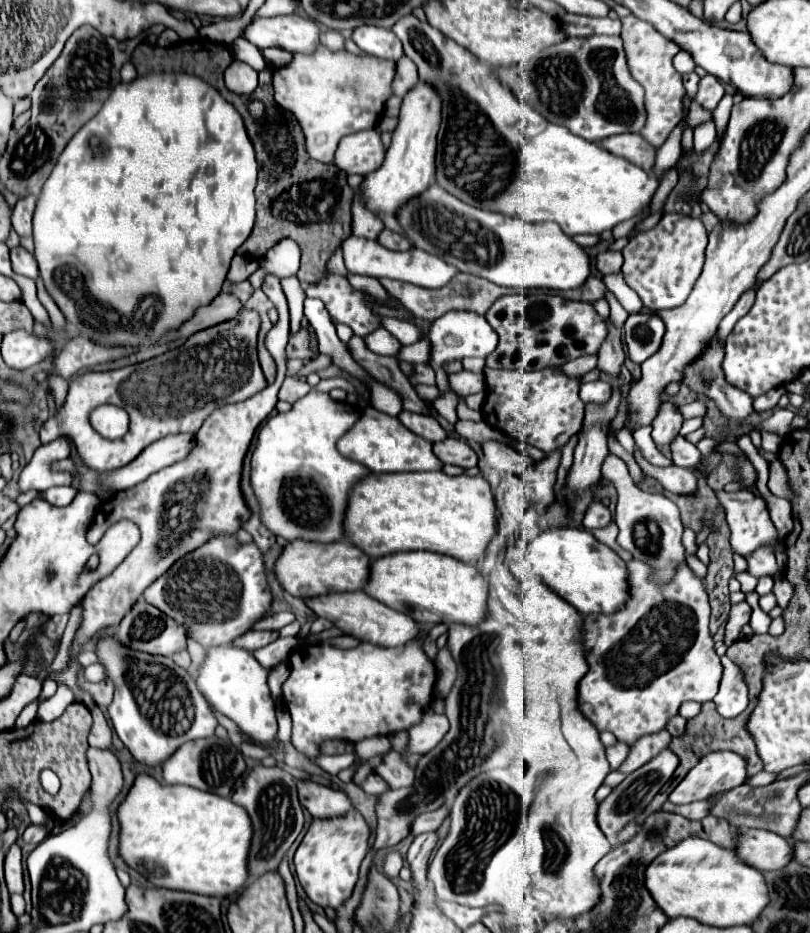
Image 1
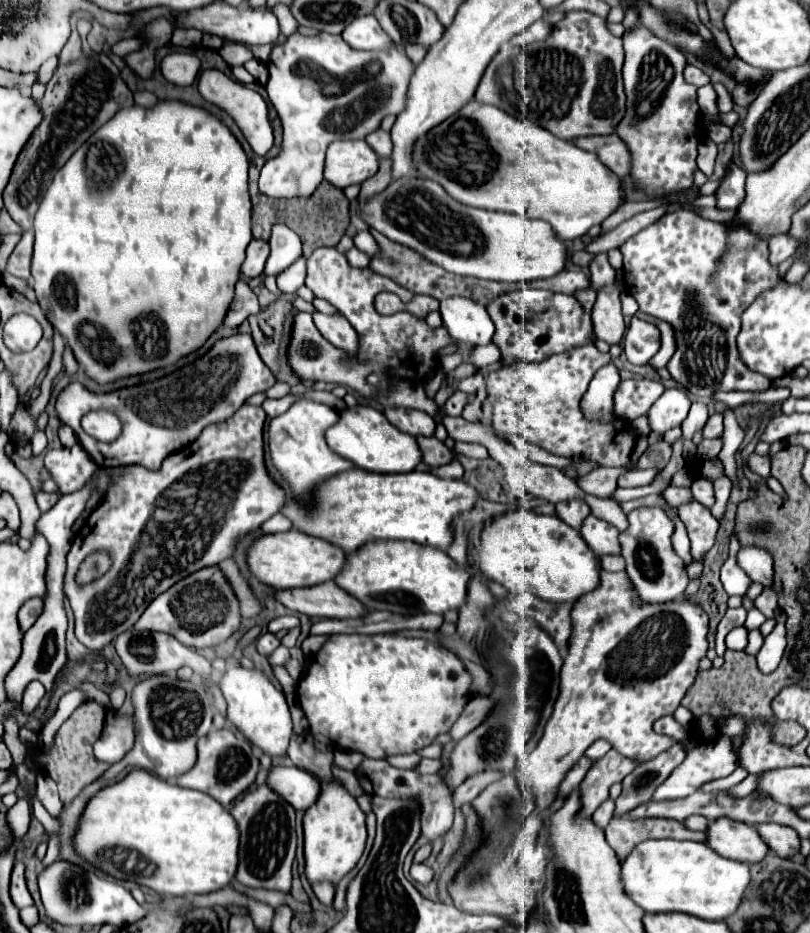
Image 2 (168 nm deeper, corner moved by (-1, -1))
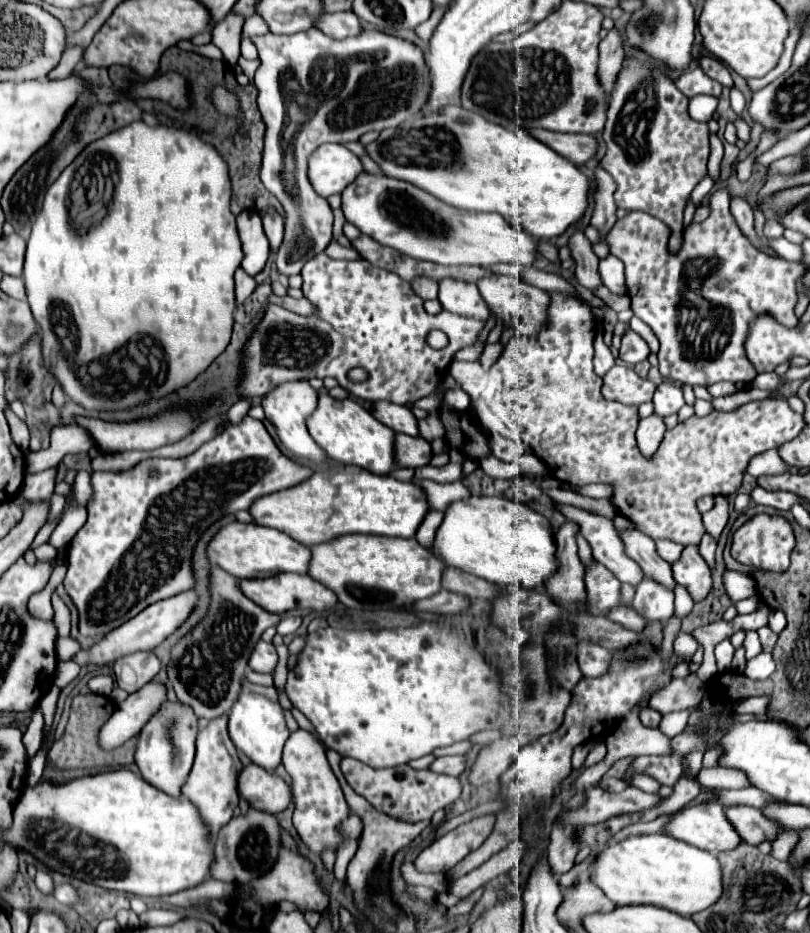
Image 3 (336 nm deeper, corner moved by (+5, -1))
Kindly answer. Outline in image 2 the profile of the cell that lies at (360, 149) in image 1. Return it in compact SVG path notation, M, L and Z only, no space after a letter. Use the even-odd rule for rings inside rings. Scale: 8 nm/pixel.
M338 140L328 146L324 180L344 190L350 184L362 184L378 172L378 156L364 140Z

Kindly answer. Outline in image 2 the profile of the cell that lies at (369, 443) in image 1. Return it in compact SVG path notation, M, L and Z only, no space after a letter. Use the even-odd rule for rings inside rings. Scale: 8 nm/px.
M362 404L340 410L338 422L326 430L326 442L336 454L348 458L354 466L370 472L412 472L422 460L416 438L400 432L376 408Z

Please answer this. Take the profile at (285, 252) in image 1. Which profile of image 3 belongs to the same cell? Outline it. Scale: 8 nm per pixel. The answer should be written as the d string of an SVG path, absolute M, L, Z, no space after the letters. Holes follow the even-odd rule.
M272 208L262 216L262 224L264 224L264 232L270 240L270 254L274 256L278 252L278 248L282 246L282 238L284 238L284 220L280 218L280 214L276 214Z

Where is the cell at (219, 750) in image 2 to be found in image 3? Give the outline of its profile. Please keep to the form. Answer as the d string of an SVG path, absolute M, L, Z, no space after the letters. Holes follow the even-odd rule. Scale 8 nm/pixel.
M222 716L200 730L196 740L196 760L186 784L182 786L182 794L198 806L198 810L202 812L202 818L208 820L208 826L214 836L234 816L234 808L238 806L238 800L240 800L238 774L242 770L242 762L234 742L228 736L226 722L228 718Z

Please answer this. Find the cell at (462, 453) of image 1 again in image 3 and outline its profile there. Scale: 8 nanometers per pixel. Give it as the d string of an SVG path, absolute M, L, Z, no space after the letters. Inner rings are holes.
M396 434L396 452L398 452L398 466L402 468L426 466L434 456L430 442L426 442L420 436L412 438L408 434Z

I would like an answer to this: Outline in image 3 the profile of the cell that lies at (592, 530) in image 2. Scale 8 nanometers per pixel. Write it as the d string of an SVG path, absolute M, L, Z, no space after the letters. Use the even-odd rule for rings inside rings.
M558 503L564 516L574 518L580 524L580 534L588 540L596 562L604 564L620 582L636 586L642 580L642 568L624 554L624 544L616 534L612 520L606 516Z

